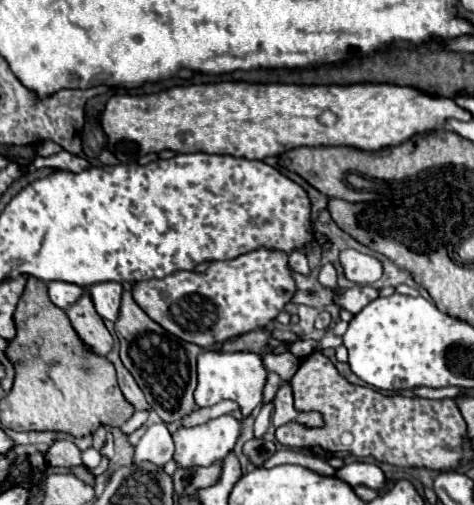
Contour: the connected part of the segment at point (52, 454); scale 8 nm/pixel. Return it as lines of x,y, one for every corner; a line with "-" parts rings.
57,439
45,451
45,463
51,467
75,467
81,465
81,451
75,443

